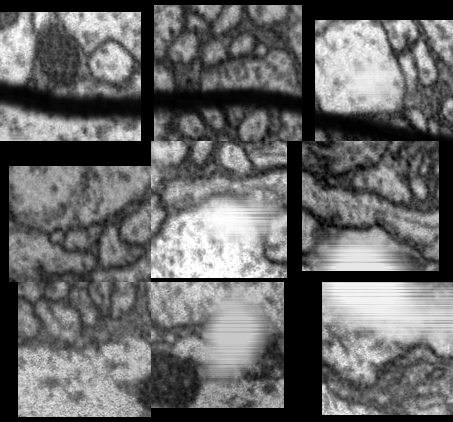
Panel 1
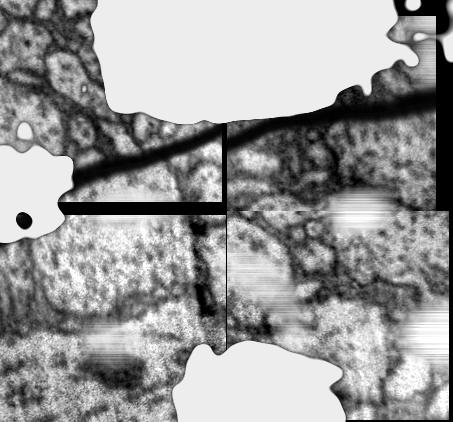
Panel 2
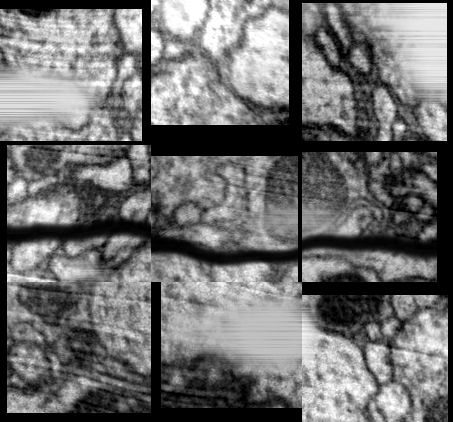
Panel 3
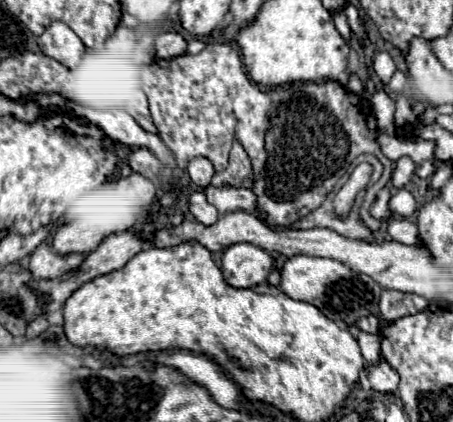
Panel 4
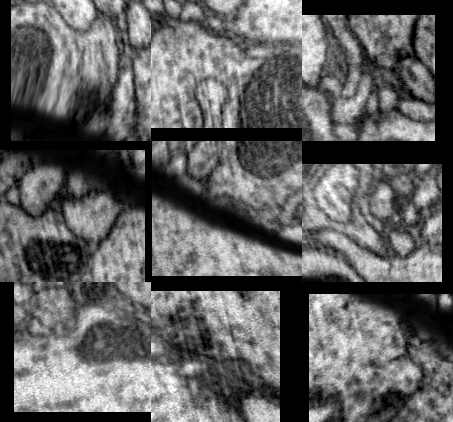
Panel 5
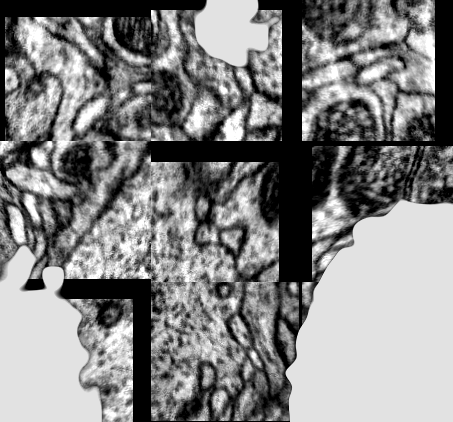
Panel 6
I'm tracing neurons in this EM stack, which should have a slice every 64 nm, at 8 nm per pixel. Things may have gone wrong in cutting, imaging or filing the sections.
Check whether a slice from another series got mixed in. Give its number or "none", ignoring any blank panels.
6

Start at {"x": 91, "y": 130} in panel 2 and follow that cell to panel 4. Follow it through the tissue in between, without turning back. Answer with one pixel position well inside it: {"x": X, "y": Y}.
{"x": 145, "y": 161}

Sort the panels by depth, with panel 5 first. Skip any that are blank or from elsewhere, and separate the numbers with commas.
5, 3, 4, 1, 2

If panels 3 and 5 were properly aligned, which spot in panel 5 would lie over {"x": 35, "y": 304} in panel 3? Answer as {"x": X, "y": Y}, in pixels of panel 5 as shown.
{"x": 41, "y": 264}

